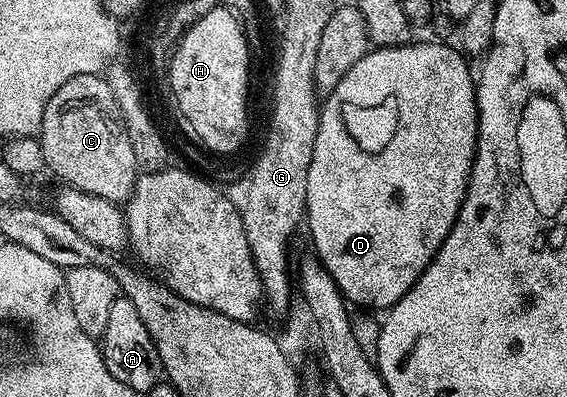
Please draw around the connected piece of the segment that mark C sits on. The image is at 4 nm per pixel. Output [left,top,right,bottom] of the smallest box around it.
[37,74,140,202]

